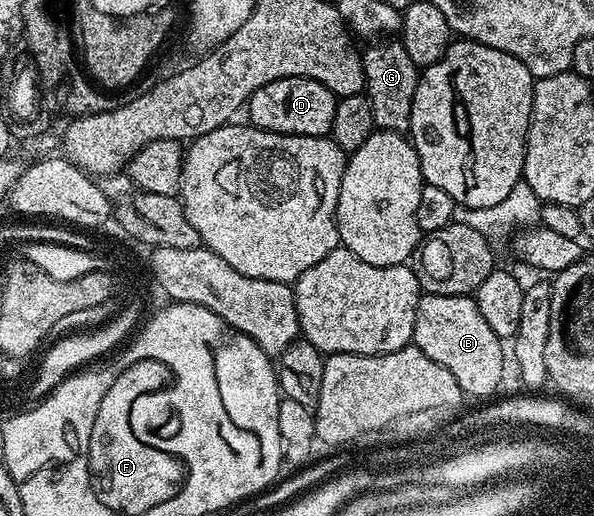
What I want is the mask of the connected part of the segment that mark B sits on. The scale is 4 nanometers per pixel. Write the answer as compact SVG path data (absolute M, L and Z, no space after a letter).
M422 294L415 315L412 346L427 353L431 361L439 361L439 365L451 369L451 377L459 381L466 396L474 395L477 401L485 401L497 395L496 385L502 376L506 348L503 340L491 333L487 321L483 321L483 313L479 313L476 298L467 295Z

